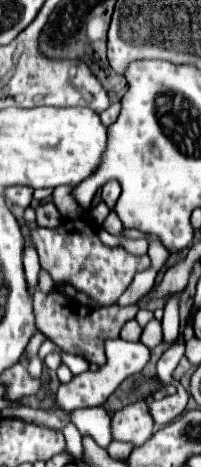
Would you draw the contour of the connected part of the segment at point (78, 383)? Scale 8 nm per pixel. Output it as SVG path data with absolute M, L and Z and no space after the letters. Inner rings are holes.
M121 338L117 340L107 340L105 342L105 352L107 352L107 362L95 370L95 372L83 372L79 376L73 376L71 382L61 384L57 390L57 402L61 408L55 408L51 412L43 412L41 420L45 428L53 428L53 430L63 430L63 426L69 422L67 412L77 410L77 408L89 408L89 406L103 406L105 400L115 392L115 388L129 376L141 372L145 368L145 364L151 358L149 348L143 342L123 342Z

